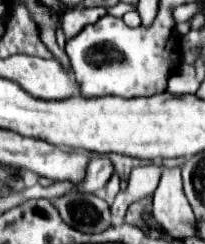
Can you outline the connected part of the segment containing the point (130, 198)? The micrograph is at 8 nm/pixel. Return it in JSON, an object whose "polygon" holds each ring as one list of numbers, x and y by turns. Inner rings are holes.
{"polygon":[[147,164,147,166,133,168,129,182,127,182,127,188,117,194,117,198,111,206,113,216,123,218,129,204,151,196,159,184,159,178,161,178,161,166,159,164]]}

